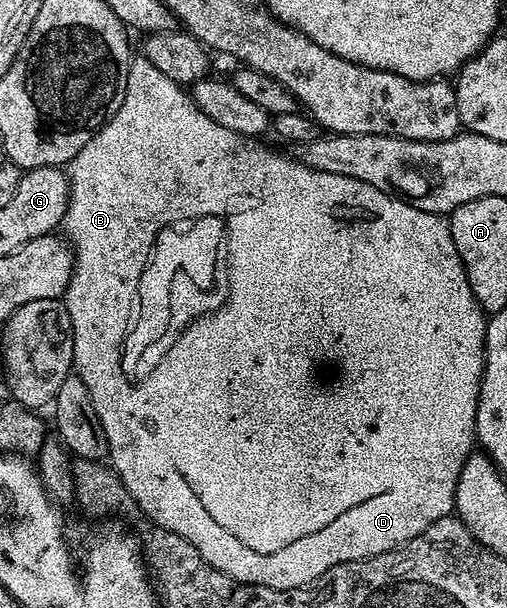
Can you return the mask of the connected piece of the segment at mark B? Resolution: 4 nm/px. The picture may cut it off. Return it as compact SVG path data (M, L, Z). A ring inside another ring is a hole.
M141 54L136 55L131 61L125 90L127 93L119 109L95 133L95 138L73 157L70 164L66 165L67 178L71 181L71 193L61 225L75 254L73 274L65 297L73 326L73 354L75 355L73 368L81 378L81 382L85 382L85 390L89 390L89 398L93 398L93 410L97 410L97 418L101 418L101 426L105 430L107 439L110 467L114 468L121 478L125 490L129 490L129 494L135 500L136 509L140 513L143 511L151 519L148 521L152 525L169 530L188 540L199 551L201 558L209 562L209 566L229 574L229 578L237 582L270 588L300 588L306 584L312 584L317 578L321 578L321 574L325 574L341 562L363 560L363 504L367 504L367 501L379 500L379 496L395 496L395 504L403 504L403 500L427 500L427 504L443 504L443 500L455 500L457 478L461 478L461 466L464 459L473 451L473 429L477 418L479 391L483 381L483 351L487 341L488 317L483 307L477 302L477 298L473 298L473 290L469 286L469 278L465 274L461 254L457 254L457 246L453 246L450 223L443 216L417 210L417 206L409 206L404 200L398 200L395 196L377 190L377 186L369 186L369 182L357 182L357 178L345 178L345 174L329 174L325 170L313 170L294 155L282 156L281 153L259 144L263 142L258 139L243 136L239 132L213 122L209 114L205 114L197 107L195 101L191 99L190 91L184 85L173 82L173 78L167 77L166 74L161 74L161 70L157 70L157 66L153 66L153 62L149 62ZM203 212L219 212L219 216L227 216L227 224L231 224L231 264L235 264L235 268L231 268L231 276L227 276L227 280L231 280L231 300L215 300L211 308L203 308L203 304L195 304L195 276L191 276L191 280L183 280L183 276L179 276L179 280L171 280L171 276L163 276L163 280L159 280L159 276L147 276L147 272L143 272L143 264L147 264L147 260L151 260L151 264L159 264L159 256L163 256L163 264L167 264L167 260L171 260L171 264L175 264L175 260L187 260L187 256L175 256L175 252L187 252L187 240L183 240L179 232L187 228L187 216L203 216ZM167 220L171 220L171 232L179 228L179 232L175 232L175 240L167 240L167 236L171 236L171 232L163 228ZM298 540L299 548L291 548Z

